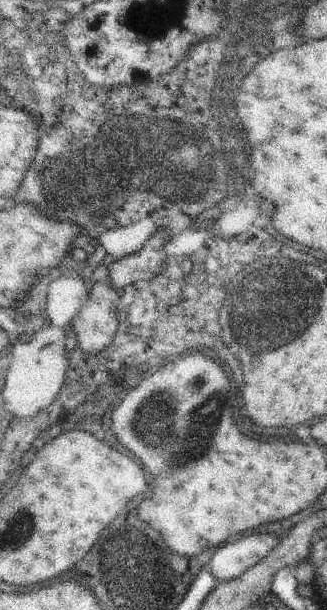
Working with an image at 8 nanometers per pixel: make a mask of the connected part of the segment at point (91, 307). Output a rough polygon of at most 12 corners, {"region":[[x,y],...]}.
{"region":[[108,283],[72,319],[78,349],[98,355],[118,331],[118,297]]}

